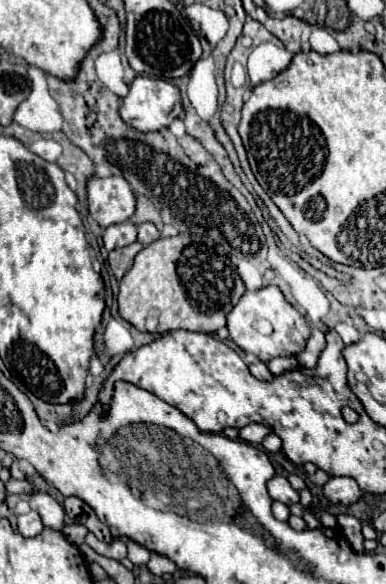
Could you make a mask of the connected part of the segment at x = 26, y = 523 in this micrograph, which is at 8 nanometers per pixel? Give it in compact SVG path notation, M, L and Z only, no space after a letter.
M29 511L25 515L19 515L17 517L17 525L19 525L19 533L23 537L35 537L45 529L37 511Z

